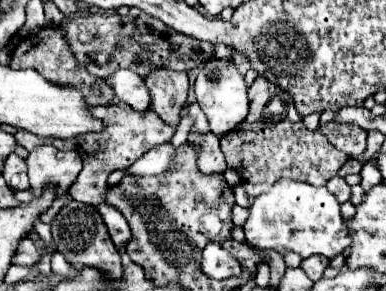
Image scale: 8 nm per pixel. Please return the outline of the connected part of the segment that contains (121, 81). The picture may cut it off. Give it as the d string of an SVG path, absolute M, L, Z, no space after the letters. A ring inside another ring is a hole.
M117 68L115 72L111 72L105 82L113 88L115 96L129 104L131 108L135 108L137 112L145 112L149 106L149 96L147 96L147 88L143 84L143 78L137 76L131 70L125 68Z

